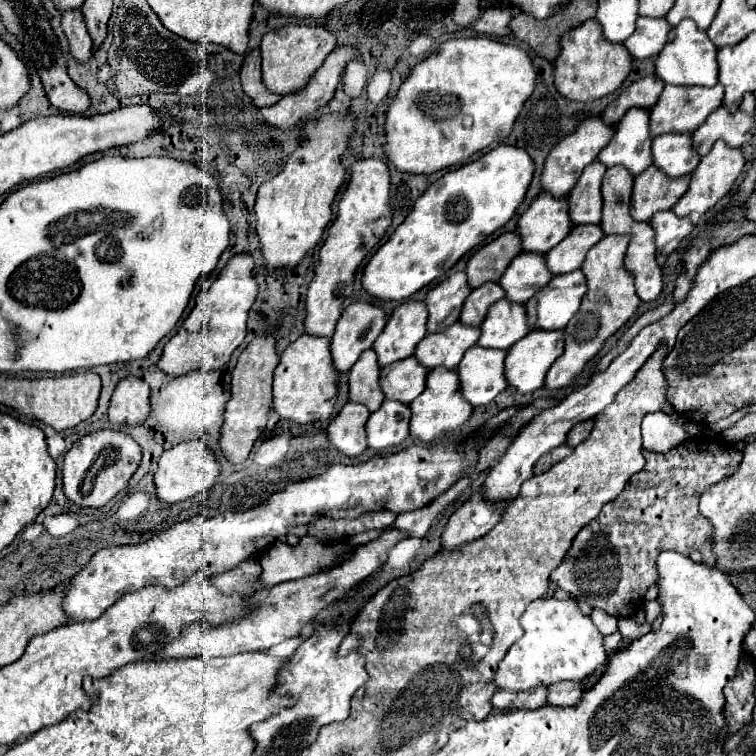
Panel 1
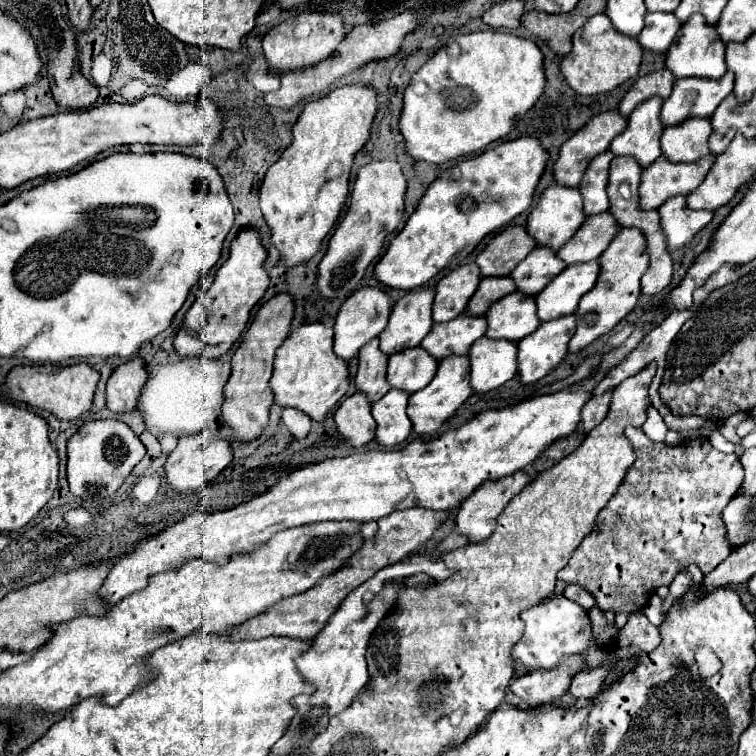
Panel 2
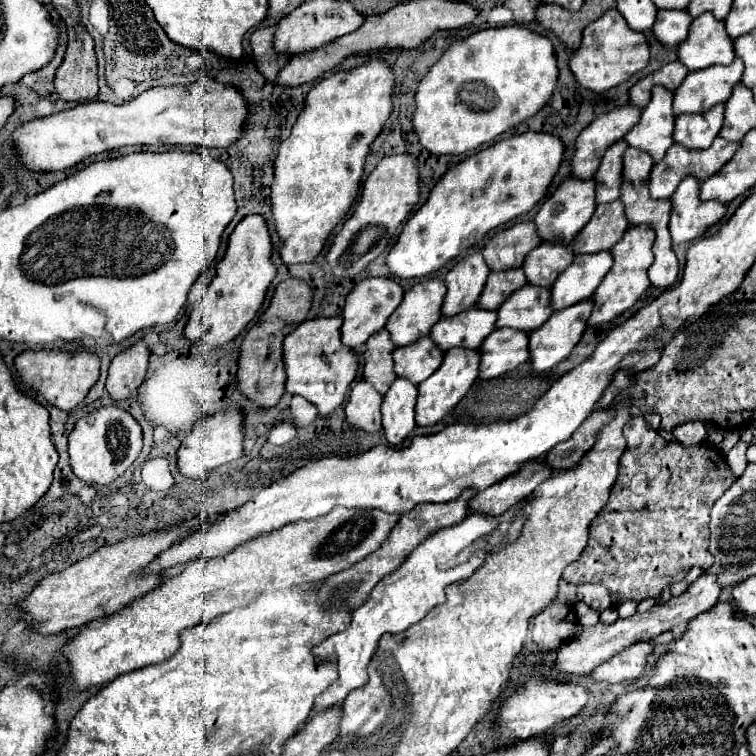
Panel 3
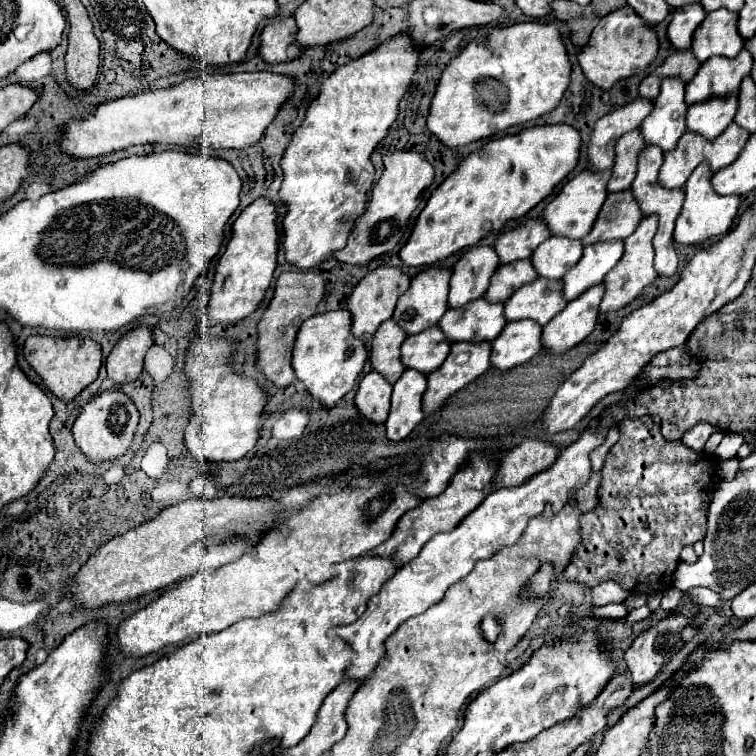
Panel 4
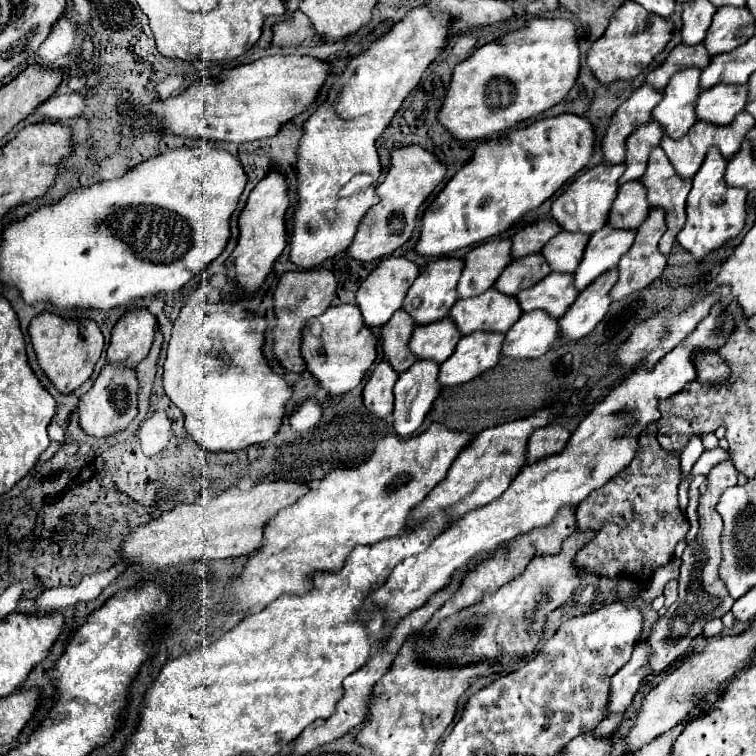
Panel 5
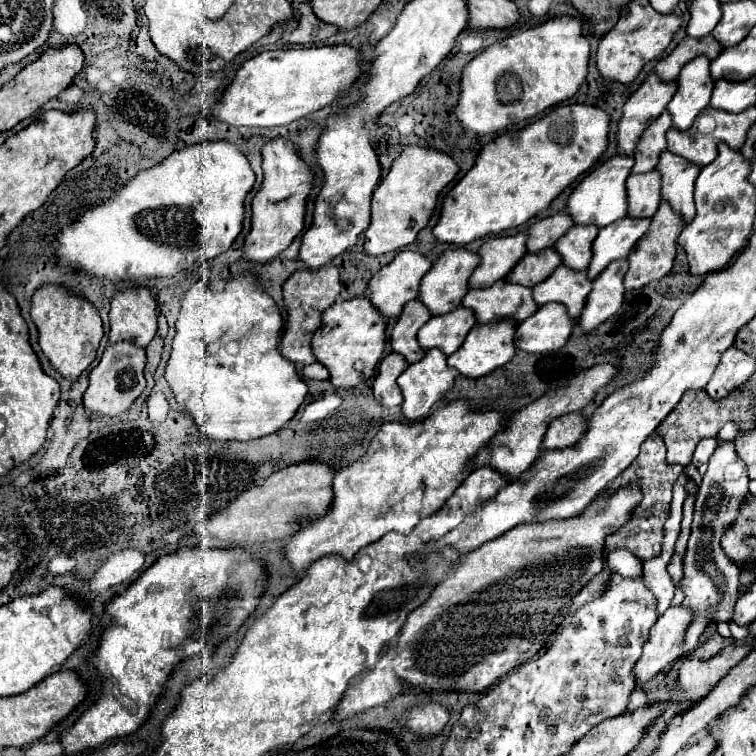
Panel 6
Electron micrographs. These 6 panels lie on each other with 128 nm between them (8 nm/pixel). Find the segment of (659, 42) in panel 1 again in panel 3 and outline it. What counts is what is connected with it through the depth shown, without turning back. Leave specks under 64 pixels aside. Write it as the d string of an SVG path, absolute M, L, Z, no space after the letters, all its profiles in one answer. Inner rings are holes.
M660 10L656 16L656 24L652 26L652 34L660 44L672 48L688 36L690 22L692 18L686 10Z

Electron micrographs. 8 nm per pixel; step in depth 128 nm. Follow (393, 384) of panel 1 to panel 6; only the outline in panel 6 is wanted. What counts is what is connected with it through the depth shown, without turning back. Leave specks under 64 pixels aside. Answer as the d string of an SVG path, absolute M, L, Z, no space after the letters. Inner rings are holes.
M456 308L444 316L432 316L418 332L418 344L424 350L440 348L446 356L454 354L470 328L474 326L474 314L468 308Z

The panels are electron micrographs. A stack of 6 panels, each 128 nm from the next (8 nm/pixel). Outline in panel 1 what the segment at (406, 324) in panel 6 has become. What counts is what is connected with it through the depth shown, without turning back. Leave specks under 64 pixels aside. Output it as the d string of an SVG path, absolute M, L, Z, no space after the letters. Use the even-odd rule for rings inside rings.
M374 350L362 352L362 356L348 374L348 402L364 404L368 412L376 412L384 402L378 376L380 368L376 362L376 352Z

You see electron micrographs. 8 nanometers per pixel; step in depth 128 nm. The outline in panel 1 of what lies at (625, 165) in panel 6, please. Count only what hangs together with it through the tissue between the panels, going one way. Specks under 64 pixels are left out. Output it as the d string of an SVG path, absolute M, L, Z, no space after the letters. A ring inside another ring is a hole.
M542 192L528 210L520 214L516 230L524 252L546 254L572 230L568 220L568 200L558 200L548 192Z

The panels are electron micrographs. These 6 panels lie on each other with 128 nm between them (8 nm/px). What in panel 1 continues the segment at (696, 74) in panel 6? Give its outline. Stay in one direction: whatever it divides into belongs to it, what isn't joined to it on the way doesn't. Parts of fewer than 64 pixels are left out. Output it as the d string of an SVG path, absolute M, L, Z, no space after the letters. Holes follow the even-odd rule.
M630 108L624 118L620 120L620 124L614 126L614 136L608 142L608 146L598 154L598 162L604 164L606 168L610 166L624 166L628 168L628 172L632 176L638 176L640 172L644 172L650 164L652 164L652 156L650 156L650 144L652 144L652 136L648 132L648 110L644 108Z

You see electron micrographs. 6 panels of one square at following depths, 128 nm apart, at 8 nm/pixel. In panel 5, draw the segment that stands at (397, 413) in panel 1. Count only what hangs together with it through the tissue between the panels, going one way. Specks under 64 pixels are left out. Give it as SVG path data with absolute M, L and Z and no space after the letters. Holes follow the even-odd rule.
M418 360L406 372L400 374L394 386L396 402L392 412L394 432L400 438L410 436L422 426L438 392L440 384L436 362Z

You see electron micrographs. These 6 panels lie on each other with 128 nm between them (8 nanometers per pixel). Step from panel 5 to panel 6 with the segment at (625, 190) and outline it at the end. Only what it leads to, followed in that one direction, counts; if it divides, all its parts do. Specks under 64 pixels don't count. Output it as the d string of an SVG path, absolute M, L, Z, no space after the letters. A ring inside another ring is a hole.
M632 174L626 180L626 194L630 218L652 218L660 204L660 174Z

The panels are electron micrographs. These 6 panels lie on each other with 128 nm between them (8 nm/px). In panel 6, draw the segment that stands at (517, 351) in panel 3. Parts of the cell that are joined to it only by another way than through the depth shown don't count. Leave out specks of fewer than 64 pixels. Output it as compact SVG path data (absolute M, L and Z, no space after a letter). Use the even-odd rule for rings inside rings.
M544 304L516 326L514 344L518 350L532 354L556 352L566 344L572 326L574 322L566 314L566 308L560 304Z

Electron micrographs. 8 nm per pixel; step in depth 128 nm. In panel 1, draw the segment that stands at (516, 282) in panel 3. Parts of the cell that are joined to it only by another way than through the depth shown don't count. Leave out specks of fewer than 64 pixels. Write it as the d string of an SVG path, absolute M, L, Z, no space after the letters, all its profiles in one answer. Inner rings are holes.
M490 282L484 284L476 290L470 292L470 296L466 298L464 306L462 306L462 314L460 314L460 322L464 326L472 326L478 328L488 312L488 308L498 302L500 298L504 298L504 290L498 286L498 282Z

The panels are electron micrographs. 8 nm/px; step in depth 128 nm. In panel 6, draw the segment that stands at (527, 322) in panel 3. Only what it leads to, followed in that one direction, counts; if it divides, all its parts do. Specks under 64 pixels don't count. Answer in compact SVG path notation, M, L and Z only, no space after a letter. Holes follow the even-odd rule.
M558 266L548 280L532 288L532 298L538 306L548 302L564 304L568 316L576 320L590 290L592 282L586 278L586 272L576 272L566 266Z

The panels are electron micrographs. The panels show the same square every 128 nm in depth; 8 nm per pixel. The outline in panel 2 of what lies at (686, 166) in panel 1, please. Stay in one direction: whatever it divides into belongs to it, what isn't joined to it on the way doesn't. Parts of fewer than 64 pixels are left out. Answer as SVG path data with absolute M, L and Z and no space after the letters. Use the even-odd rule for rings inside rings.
M688 120L680 128L664 128L662 154L672 164L692 164L702 160L708 150L708 136L712 132L710 120Z

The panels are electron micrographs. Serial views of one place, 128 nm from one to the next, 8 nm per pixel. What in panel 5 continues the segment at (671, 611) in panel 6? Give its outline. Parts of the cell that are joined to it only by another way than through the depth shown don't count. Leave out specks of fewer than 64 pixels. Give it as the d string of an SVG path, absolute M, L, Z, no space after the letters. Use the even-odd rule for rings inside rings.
M636 646L632 652L632 658L628 664L624 664L614 676L612 676L612 688L610 688L610 698L606 704L606 716L624 712L634 694L638 692L640 684L648 676L648 648L646 646Z

